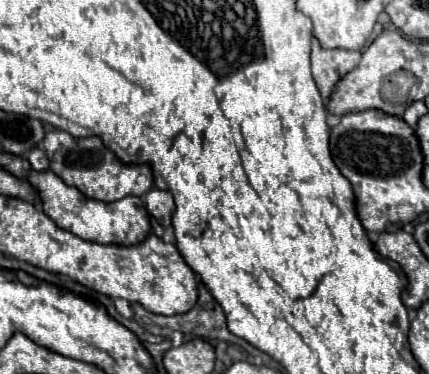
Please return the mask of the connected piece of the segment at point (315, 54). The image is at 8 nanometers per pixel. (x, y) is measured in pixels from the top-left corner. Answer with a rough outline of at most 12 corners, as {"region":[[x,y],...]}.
{"region":[[312,40],[312,76],[324,104],[360,52],[324,50]]}

